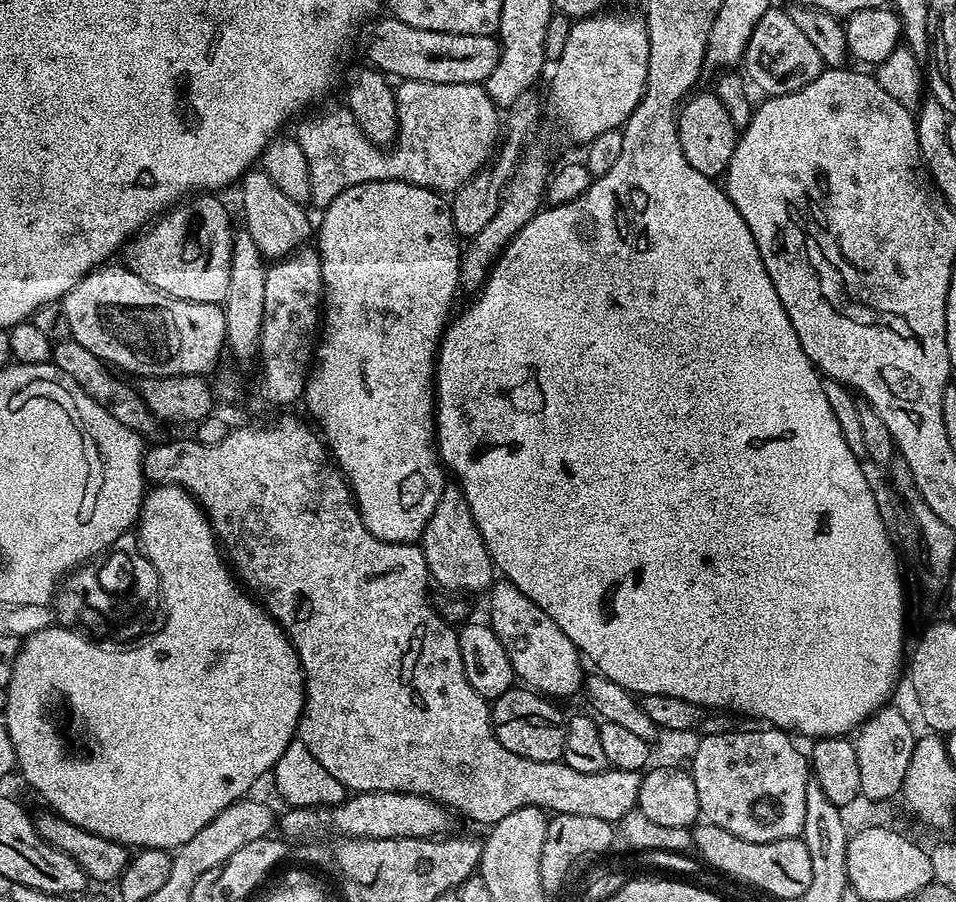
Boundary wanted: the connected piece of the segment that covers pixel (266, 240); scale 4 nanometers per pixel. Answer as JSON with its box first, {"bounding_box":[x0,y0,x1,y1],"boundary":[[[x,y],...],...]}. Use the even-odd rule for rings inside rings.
{"bounding_box":[240,170,314,262],"boundary":[[[249,170],[244,173],[240,188],[240,204],[244,207],[243,227],[254,238],[254,246],[258,246],[265,261],[275,262],[292,255],[297,248],[309,243],[308,235],[313,235],[314,224],[308,221],[305,205],[286,198],[282,190],[274,184],[263,170]]]}

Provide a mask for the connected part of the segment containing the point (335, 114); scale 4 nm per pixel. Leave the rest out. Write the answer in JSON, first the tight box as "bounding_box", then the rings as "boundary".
{"bounding_box":[294,80,502,209],"boundary":[[[405,80],[397,83],[394,91],[398,130],[394,143],[387,150],[370,142],[370,138],[362,134],[354,114],[346,106],[321,107],[317,116],[308,114],[299,121],[301,124],[297,126],[296,132],[294,131],[294,139],[302,146],[302,154],[306,154],[306,166],[310,166],[311,203],[317,204],[317,209],[327,208],[330,202],[334,202],[334,198],[338,198],[338,194],[342,194],[342,190],[375,180],[401,180],[407,184],[429,188],[432,192],[451,194],[491,161],[502,136],[502,116],[483,87],[475,84]]]}

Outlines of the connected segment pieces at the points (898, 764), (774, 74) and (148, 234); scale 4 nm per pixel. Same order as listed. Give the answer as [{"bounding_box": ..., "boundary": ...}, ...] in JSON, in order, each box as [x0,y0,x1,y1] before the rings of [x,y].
[{"bounding_box":[854,707,918,800],"boundary":[[[892,707],[879,708],[860,725],[854,736],[858,754],[858,782],[863,799],[888,800],[891,796],[899,797],[906,770],[910,770],[910,758],[914,758],[918,732],[912,729],[911,722],[898,709]]]},{"bounding_box":[742,6,822,97],"boundary":[[[773,6],[758,18],[758,24],[754,26],[754,32],[750,34],[744,51],[742,68],[747,79],[751,83],[753,80],[764,91],[765,97],[770,97],[802,90],[802,86],[814,82],[814,78],[818,78],[822,71],[822,61],[818,50],[814,50],[806,34],[798,30],[798,26],[788,17],[787,11],[783,7]]]},{"bounding_box":[122,194,233,305],"boundary":[[[196,194],[167,209],[159,218],[151,221],[136,233],[122,249],[123,263],[142,282],[150,282],[154,290],[182,298],[186,302],[206,302],[223,305],[226,286],[230,286],[230,260],[232,258],[233,229],[228,229],[228,212],[216,194]]]}]

